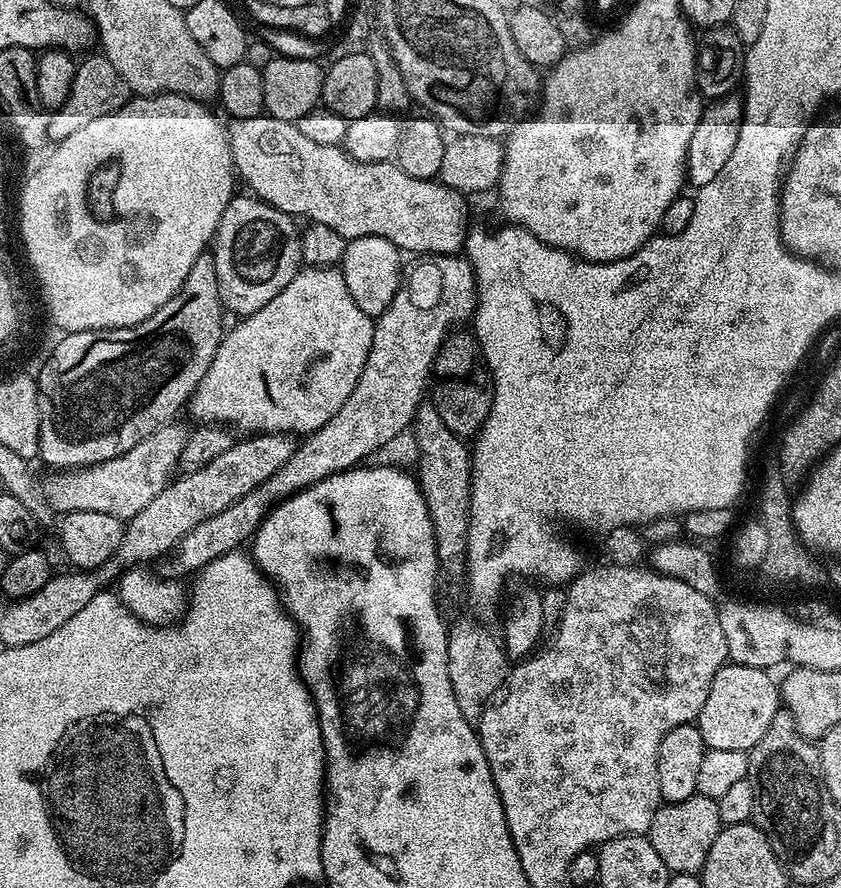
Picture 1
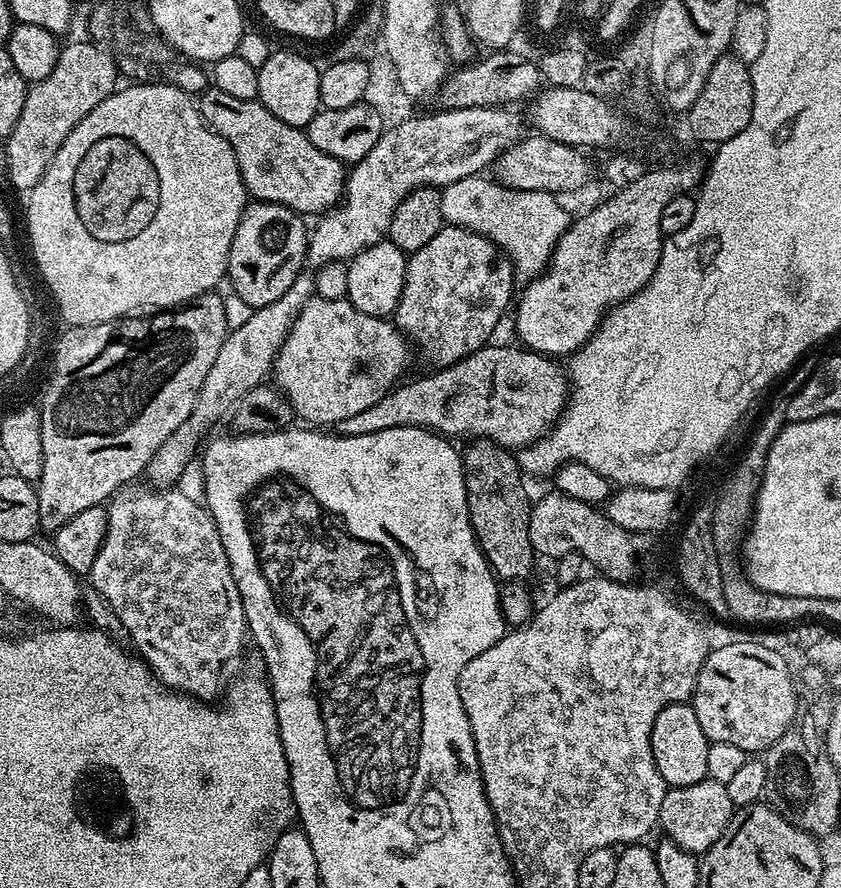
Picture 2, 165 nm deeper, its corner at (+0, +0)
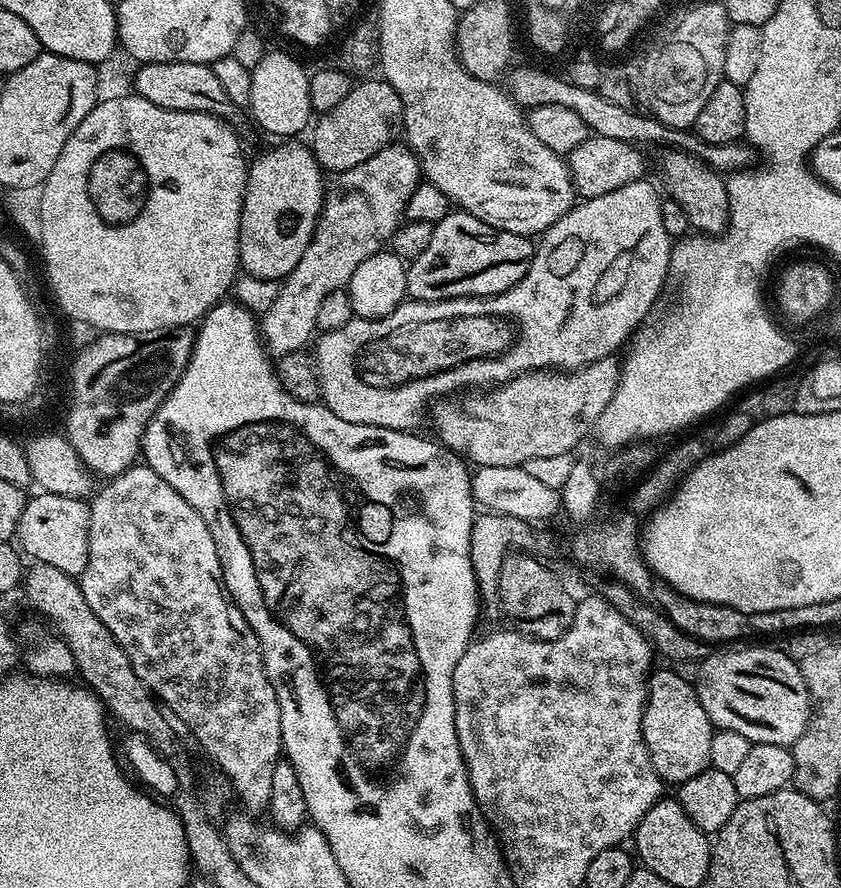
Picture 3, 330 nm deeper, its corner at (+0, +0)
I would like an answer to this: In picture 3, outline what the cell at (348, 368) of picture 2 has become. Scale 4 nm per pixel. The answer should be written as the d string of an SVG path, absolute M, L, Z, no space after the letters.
M648 178L635 180L618 190L610 190L610 194L581 199L562 218L558 218L555 228L548 229L546 235L539 241L538 251L535 258L532 259L532 267L526 270L523 281L510 286L508 292L487 298L461 298L459 300L431 301L408 298L405 299L404 303L399 304L393 312L382 318L377 320L354 318L338 330L323 333L315 341L317 344L314 363L316 373L320 376L320 400L324 407L334 414L338 414L338 418L342 418L342 422L354 422L366 426L392 428L396 432L407 432L419 429L420 419L423 416L425 419L426 409L430 402L437 398L447 398L453 394L463 393L465 390L487 390L493 387L494 382L512 380L524 372L538 372L544 369L556 370L561 366L585 368L586 365L593 364L599 357L612 356L614 352L612 348L618 347L620 340L627 338L628 332L630 336L637 331L638 326L645 323L644 308L650 307L652 300L659 298L660 284L667 282L668 268L670 272L670 263L674 258L670 251L674 244L673 237L666 234L666 226L660 220L662 196L658 188L658 193L656 193L656 188L650 180Z

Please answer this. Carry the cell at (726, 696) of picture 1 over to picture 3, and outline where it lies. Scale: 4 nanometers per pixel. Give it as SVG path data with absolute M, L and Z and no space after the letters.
M748 646L736 650L722 648L713 651L699 663L698 678L695 677L694 687L699 696L702 708L706 710L713 727L728 729L742 734L753 744L782 745L789 747L805 732L811 712L811 700L802 678L800 665L783 652L783 649L766 648L764 646Z

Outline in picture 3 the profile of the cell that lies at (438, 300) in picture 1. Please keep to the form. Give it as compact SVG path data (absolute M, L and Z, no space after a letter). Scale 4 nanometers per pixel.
M452 210L432 224L430 243L407 265L408 296L413 300L459 300L461 298L487 298L508 292L510 286L523 281L526 270L532 267L537 245L527 236L498 232L486 222L474 218L467 210Z

